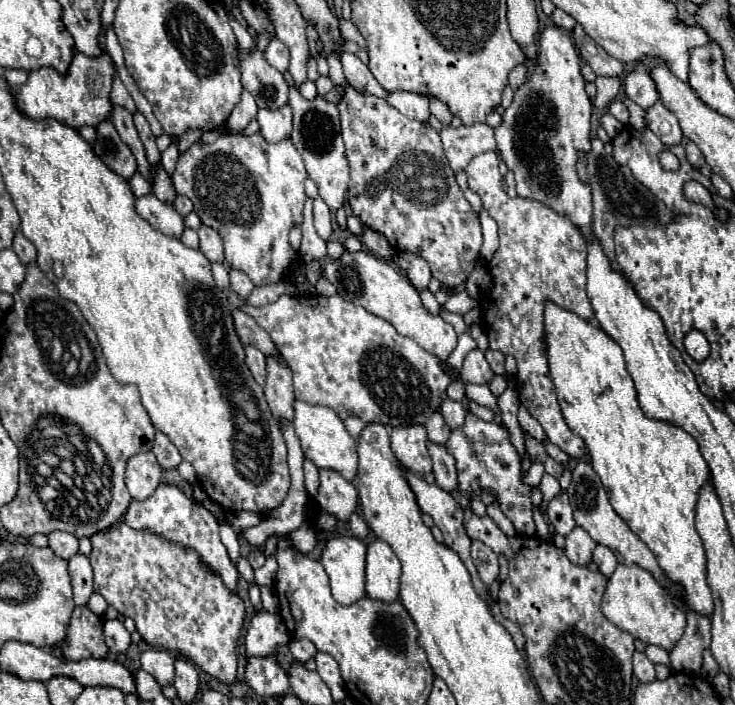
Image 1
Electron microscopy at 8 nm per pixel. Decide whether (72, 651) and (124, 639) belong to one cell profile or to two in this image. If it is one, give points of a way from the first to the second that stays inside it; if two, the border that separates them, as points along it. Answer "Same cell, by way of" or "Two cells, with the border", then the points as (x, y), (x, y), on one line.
Two cells, with the border (104, 620), (104, 640), (106, 646), (108, 647), (109, 655)

